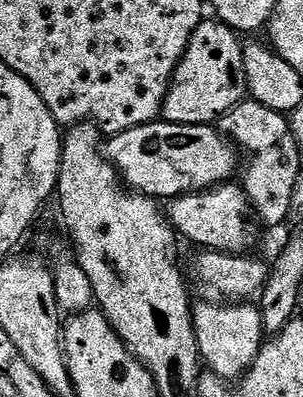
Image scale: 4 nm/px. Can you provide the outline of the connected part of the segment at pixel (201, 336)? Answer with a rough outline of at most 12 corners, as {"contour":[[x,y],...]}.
{"contour":[[255,304],[194,307],[202,365],[238,380],[263,347]]}

